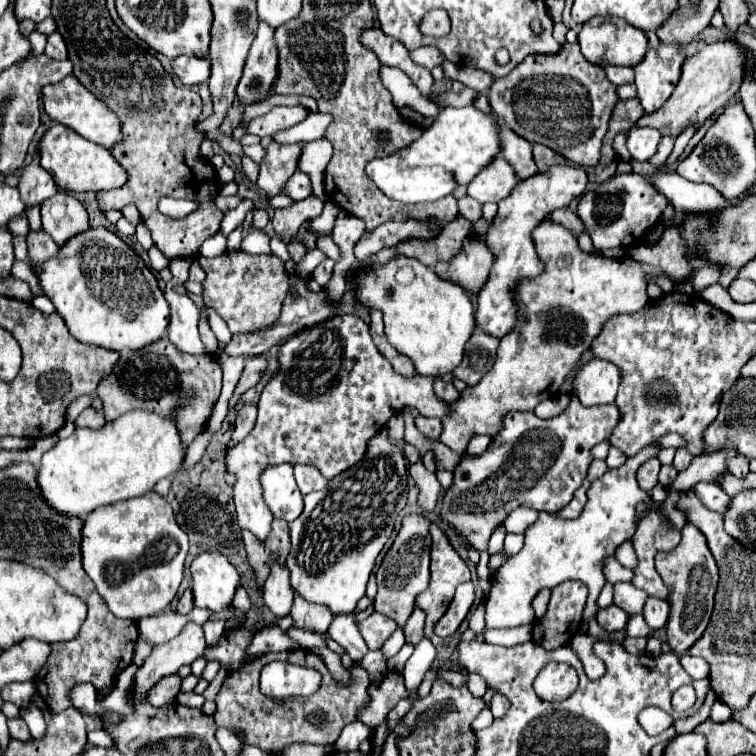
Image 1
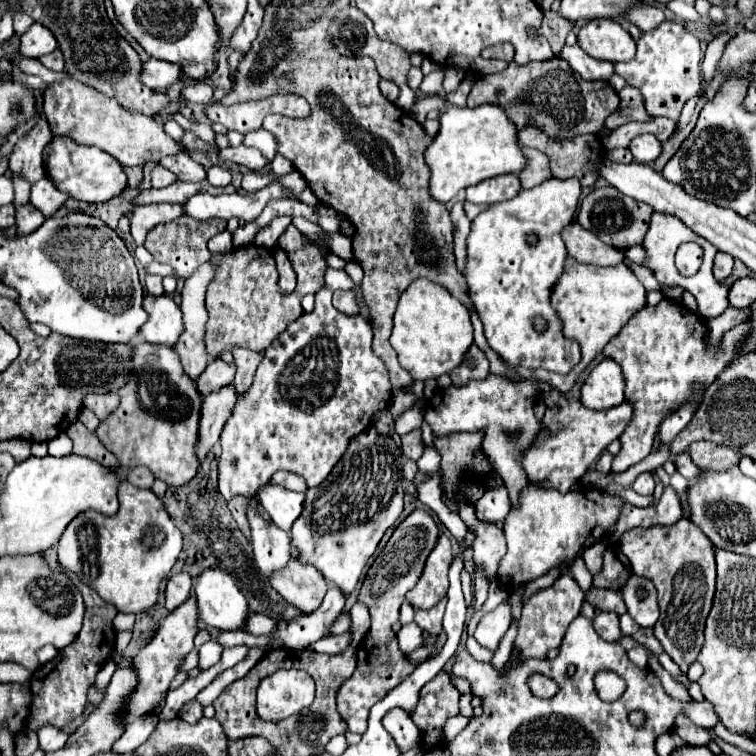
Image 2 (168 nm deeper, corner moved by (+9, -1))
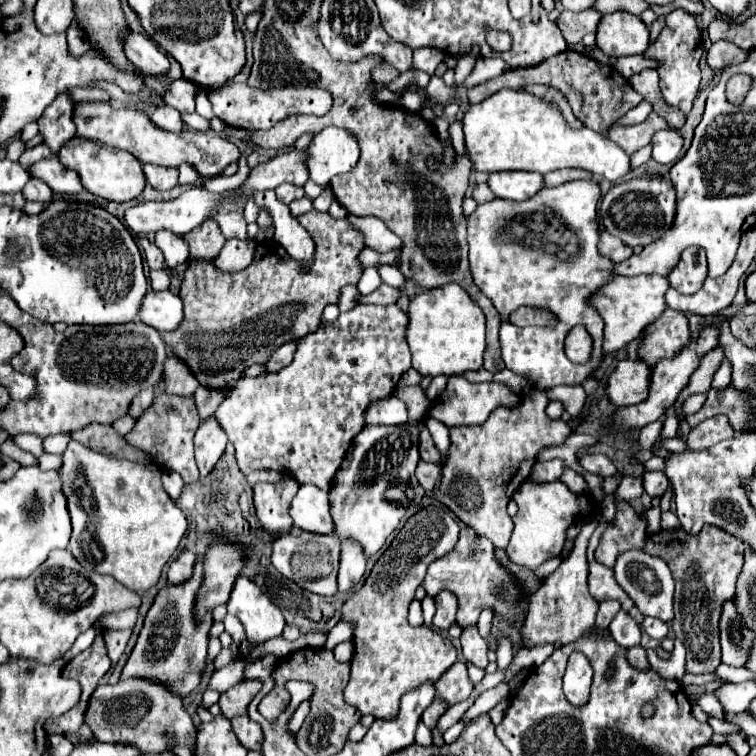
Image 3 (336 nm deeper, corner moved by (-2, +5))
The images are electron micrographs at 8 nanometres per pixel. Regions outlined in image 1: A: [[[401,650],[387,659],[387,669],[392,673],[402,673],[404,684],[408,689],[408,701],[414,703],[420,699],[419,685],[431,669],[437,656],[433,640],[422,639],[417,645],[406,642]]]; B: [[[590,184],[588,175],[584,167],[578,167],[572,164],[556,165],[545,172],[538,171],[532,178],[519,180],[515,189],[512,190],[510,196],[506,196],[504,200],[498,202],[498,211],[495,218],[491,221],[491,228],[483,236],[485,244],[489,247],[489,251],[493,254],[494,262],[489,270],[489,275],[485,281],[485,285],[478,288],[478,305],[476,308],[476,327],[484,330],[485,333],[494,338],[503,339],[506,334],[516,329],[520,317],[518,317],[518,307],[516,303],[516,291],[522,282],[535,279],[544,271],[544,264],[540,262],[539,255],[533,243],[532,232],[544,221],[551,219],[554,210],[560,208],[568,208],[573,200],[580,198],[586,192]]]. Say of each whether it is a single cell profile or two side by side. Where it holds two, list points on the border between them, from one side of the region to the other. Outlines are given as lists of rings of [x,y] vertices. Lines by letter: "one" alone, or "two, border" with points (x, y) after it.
A: two, border (414, 645), (411, 655), (403, 666), (402, 673)
B: one

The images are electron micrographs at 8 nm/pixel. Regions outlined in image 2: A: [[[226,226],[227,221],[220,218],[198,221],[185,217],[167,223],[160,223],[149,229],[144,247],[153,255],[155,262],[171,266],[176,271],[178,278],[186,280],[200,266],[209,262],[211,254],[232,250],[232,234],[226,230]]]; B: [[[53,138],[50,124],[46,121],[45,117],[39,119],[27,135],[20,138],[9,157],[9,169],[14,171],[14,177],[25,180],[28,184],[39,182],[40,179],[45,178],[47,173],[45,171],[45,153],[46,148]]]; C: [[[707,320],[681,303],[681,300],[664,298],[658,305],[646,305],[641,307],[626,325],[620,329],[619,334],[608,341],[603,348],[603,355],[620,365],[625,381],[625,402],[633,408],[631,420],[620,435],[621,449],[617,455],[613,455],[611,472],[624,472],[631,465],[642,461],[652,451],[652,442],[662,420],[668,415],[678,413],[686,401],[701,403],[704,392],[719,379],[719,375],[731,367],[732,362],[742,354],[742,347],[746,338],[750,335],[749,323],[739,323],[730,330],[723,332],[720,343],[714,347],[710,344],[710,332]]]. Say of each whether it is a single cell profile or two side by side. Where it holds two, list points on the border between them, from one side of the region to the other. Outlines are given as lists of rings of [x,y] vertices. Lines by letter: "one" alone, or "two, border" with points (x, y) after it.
A: two, border (225, 230), (219, 231), (206, 244), (211, 253)
B: one
C: one

